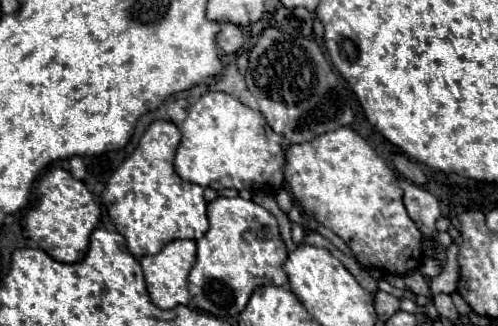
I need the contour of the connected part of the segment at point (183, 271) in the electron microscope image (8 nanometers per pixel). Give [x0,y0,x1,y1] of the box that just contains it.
[141,240,195,310]

